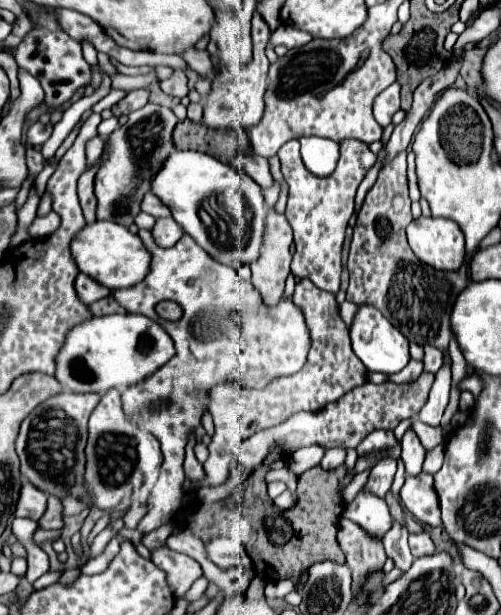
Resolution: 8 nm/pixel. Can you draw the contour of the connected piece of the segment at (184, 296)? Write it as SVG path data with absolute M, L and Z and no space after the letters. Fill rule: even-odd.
M143 228L139 230L139 238L143 240L147 250L151 252L151 258L153 258L151 272L135 288L115 290L113 296L129 312L143 314L143 316L155 320L157 324L161 324L169 332L169 336L175 340L175 348L177 348L177 354L163 368L159 368L159 372L155 372L155 376L149 376L149 380L143 380L143 384L135 384L135 386L123 390L123 394L121 394L125 414L129 414L131 418L137 418L139 428L151 432L161 442L161 452L163 452L163 458L165 458L165 462L161 466L159 482L155 484L155 488L149 494L151 510L145 514L145 518L135 528L141 534L149 534L151 530L155 530L155 528L163 526L165 522L169 522L169 518L177 512L177 508L181 504L181 498L183 498L181 486L183 486L183 480L185 480L185 474L183 474L185 446L187 446L189 434L193 434L201 426L201 418L209 410L211 390L219 384L225 384L225 382L237 383L241 388L265 388L267 384L271 384L279 376L291 376L291 374L299 372L305 364L305 358L307 358L309 338L307 338L307 328L305 328L303 314L299 312L299 308L293 306L291 300L281 300L271 310L265 308L261 304L259 292L255 292L255 288L249 282L243 282L237 276L235 268L221 266L219 262L211 260L207 256L207 252L203 252L203 248L199 248L199 244L195 244L188 234L184 234L173 248L157 246L151 232L143 230ZM237 298L239 298L239 312L237 312L237 308L229 308ZM161 300L177 302L183 308L183 316L175 322L163 320L155 312L155 306ZM161 398L169 398L173 404L169 408L161 410L161 412L145 412L151 402L161 400Z

